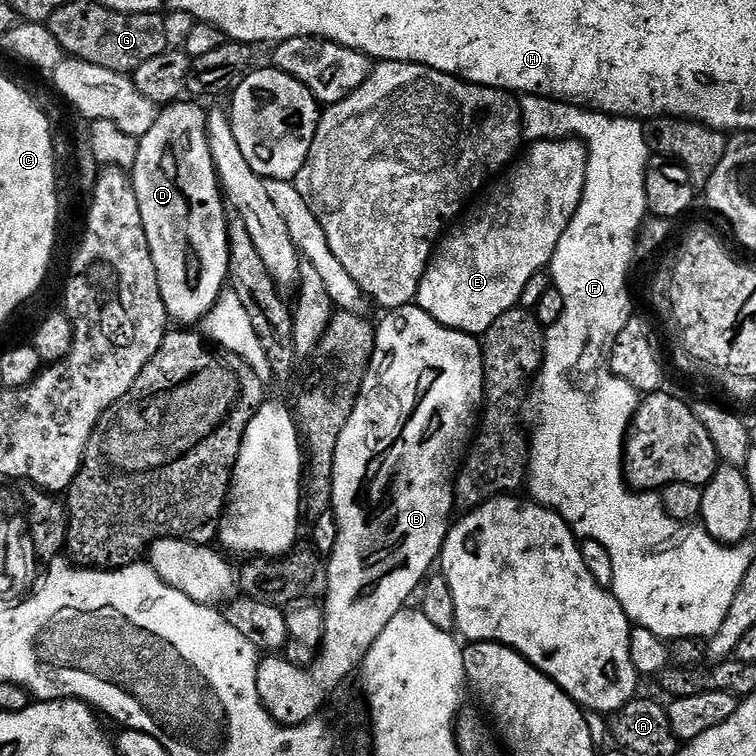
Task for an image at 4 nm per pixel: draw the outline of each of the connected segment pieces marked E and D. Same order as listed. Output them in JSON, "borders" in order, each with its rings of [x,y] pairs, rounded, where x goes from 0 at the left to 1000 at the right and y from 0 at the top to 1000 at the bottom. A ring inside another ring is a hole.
{"borders":[[[[710,185],[702,194],[660,239],[663,243],[657,246],[656,254],[647,253],[639,261],[640,271],[624,282],[620,279],[578,321],[561,366],[556,370],[549,401],[582,429],[589,429],[602,439],[646,439],[660,418],[687,403],[690,378],[696,378],[706,362],[721,358],[729,351],[738,315],[749,310],[749,299],[754,299],[770,267],[778,224],[778,198],[771,189],[766,185]]],[[[229,136],[213,142],[208,147],[204,167],[198,167],[198,172],[193,179],[184,181],[185,197],[183,198],[183,209],[172,224],[172,231],[175,235],[175,250],[183,262],[183,278],[188,283],[188,299],[193,304],[193,320],[198,320],[198,336],[204,341],[204,357],[209,362],[209,384],[214,389],[214,399],[220,405],[224,419],[231,427],[233,423],[238,427],[234,430],[259,431],[270,423],[275,413],[290,399],[292,388],[298,385],[299,377],[303,374],[302,348],[304,347],[304,325],[302,324],[302,294],[304,286],[299,279],[299,266],[291,251],[291,238],[286,233],[283,209],[280,208],[278,188],[275,187],[275,157],[271,144],[265,144],[259,138],[243,136]]]]}

